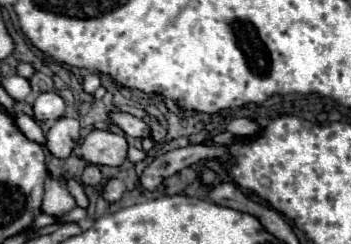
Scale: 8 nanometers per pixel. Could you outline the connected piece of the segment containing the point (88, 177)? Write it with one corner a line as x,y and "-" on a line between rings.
87,165
83,171
83,177
81,177
83,185
99,185
101,179
103,179
103,175
101,175
97,165

